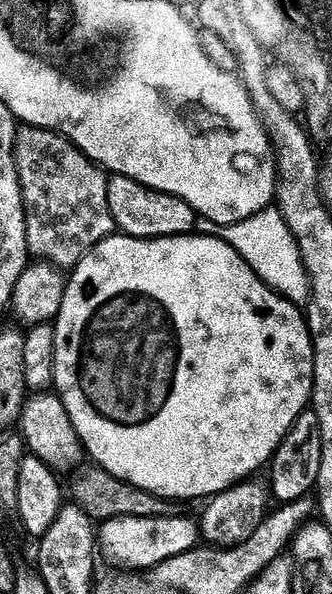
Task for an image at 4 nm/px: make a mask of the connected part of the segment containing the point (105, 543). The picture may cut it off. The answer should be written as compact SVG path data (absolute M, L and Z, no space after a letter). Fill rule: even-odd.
M112 518L99 526L99 550L109 562L126 566L129 570L152 571L171 556L183 556L183 552L195 550L199 545L199 526L196 521L176 518Z

